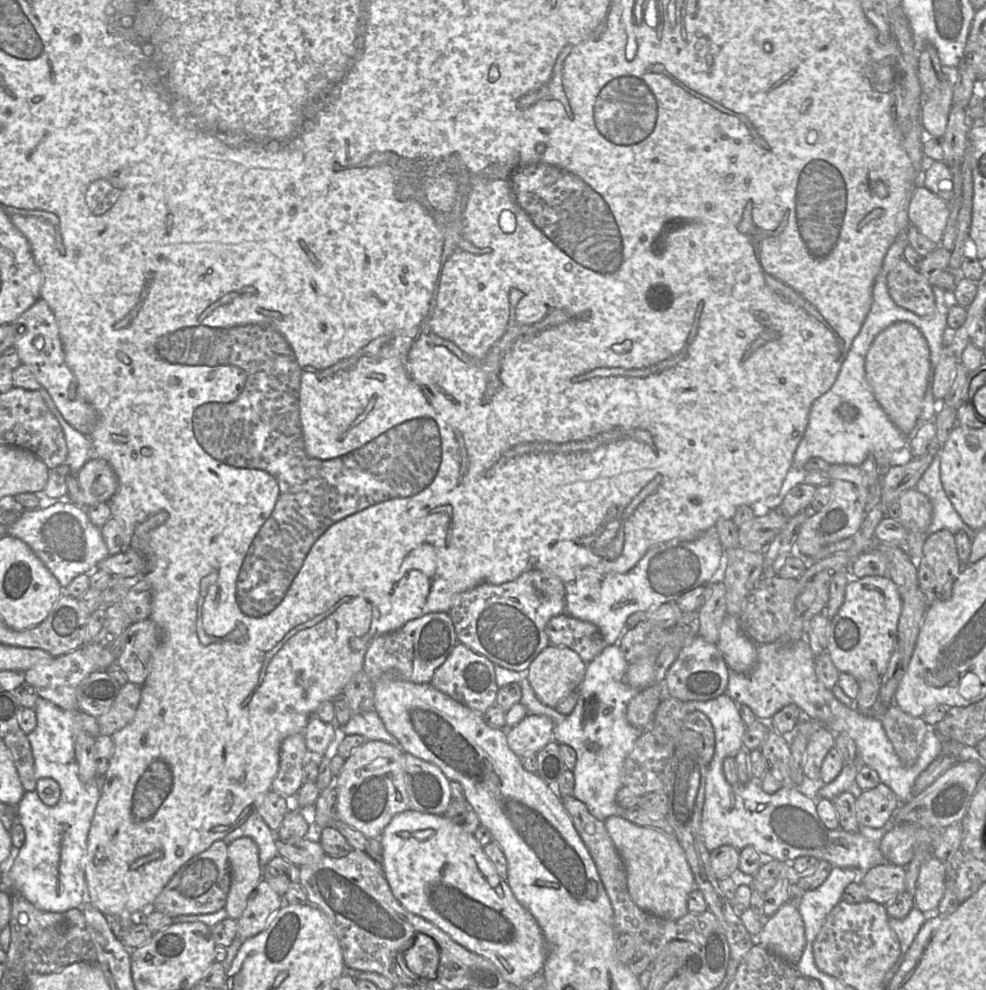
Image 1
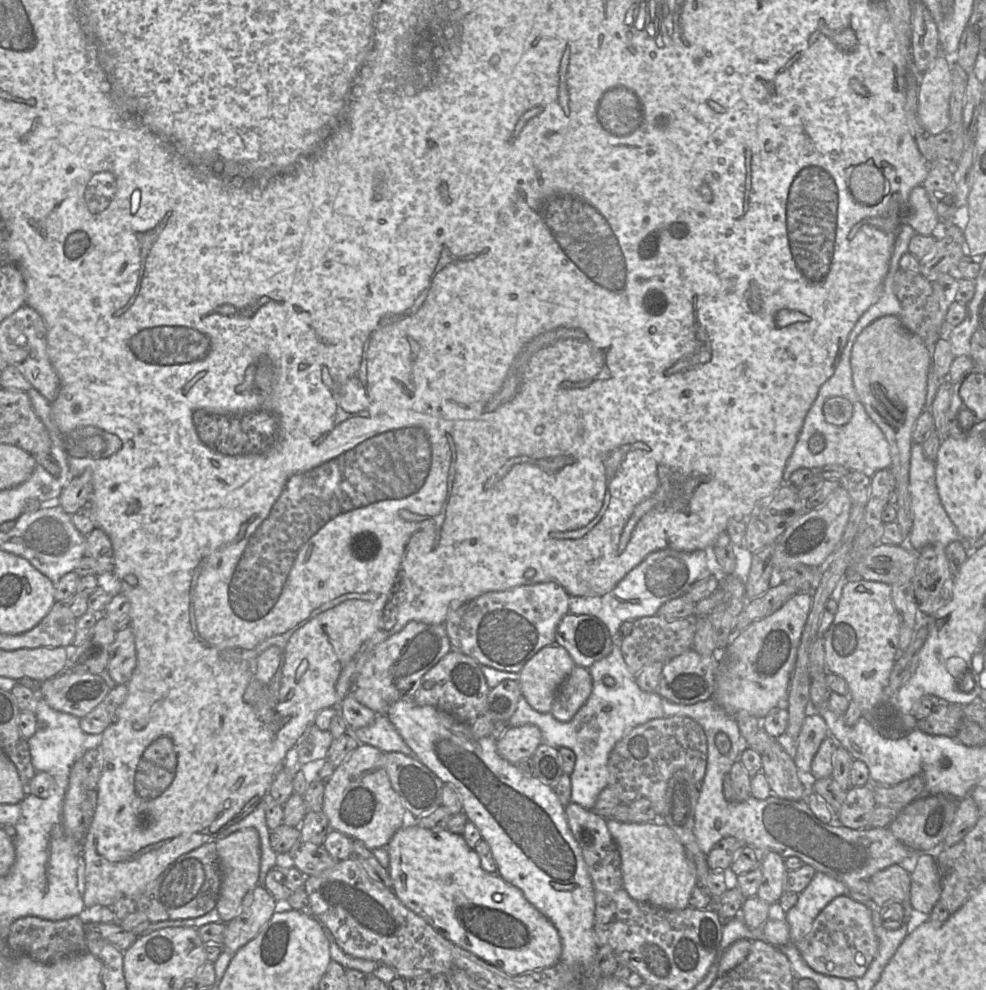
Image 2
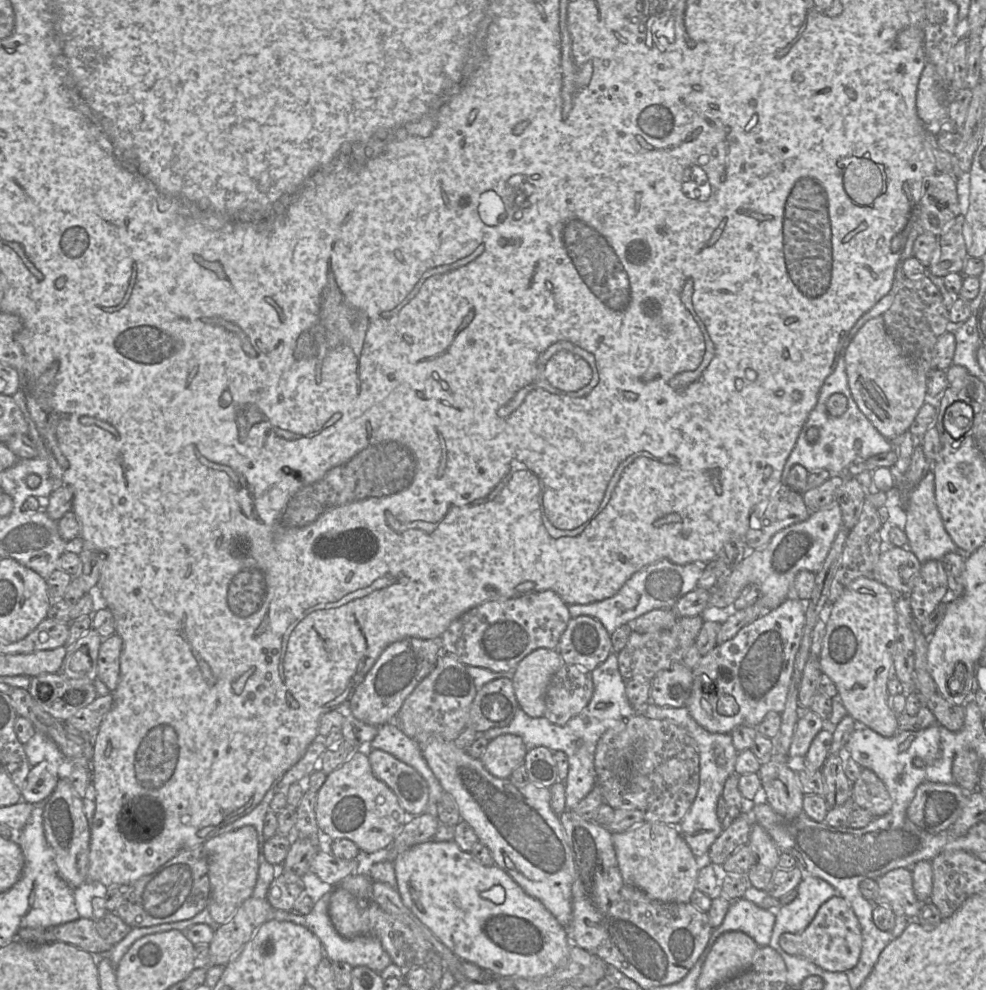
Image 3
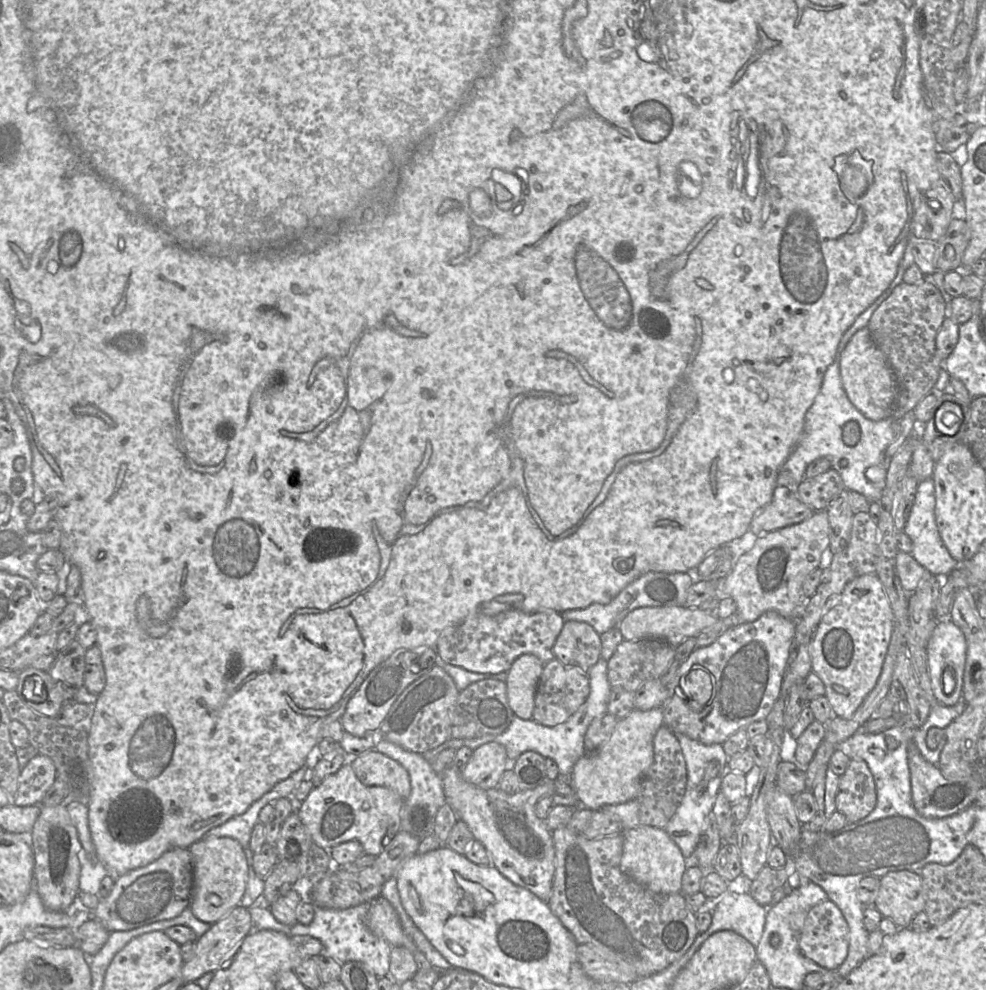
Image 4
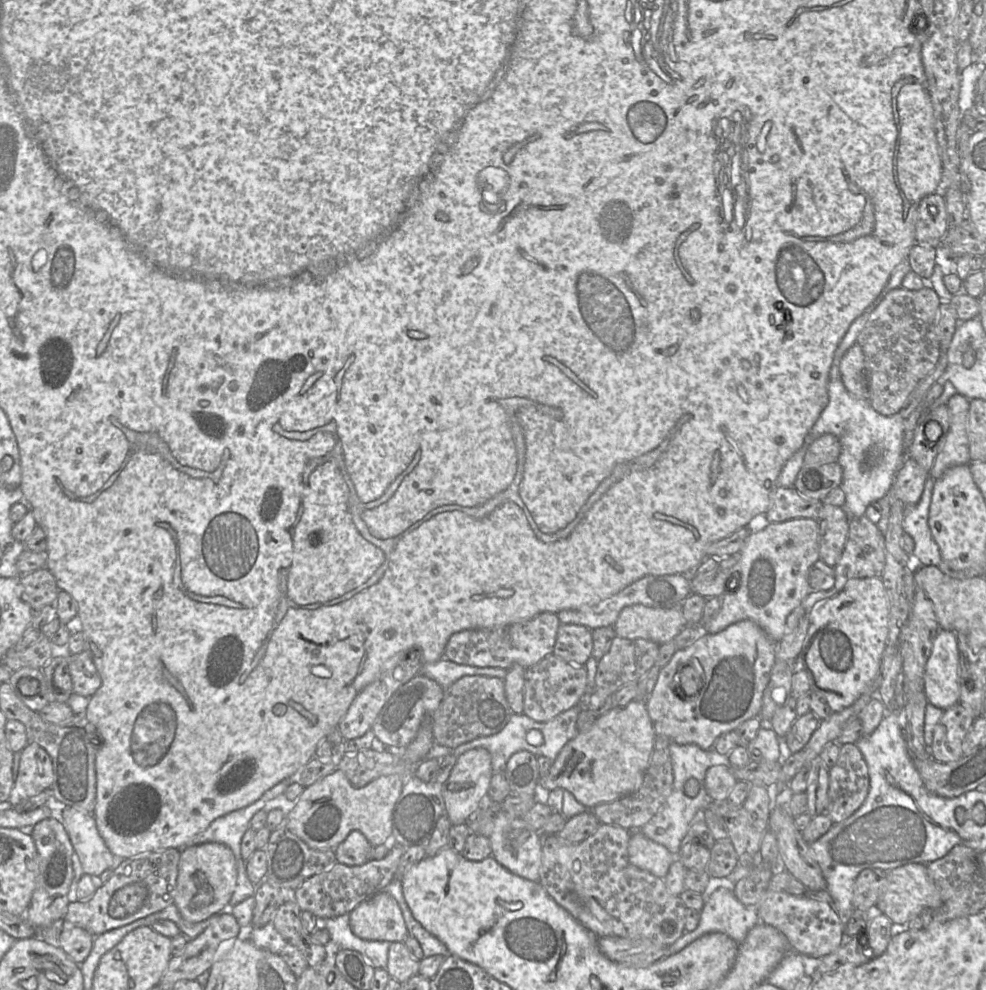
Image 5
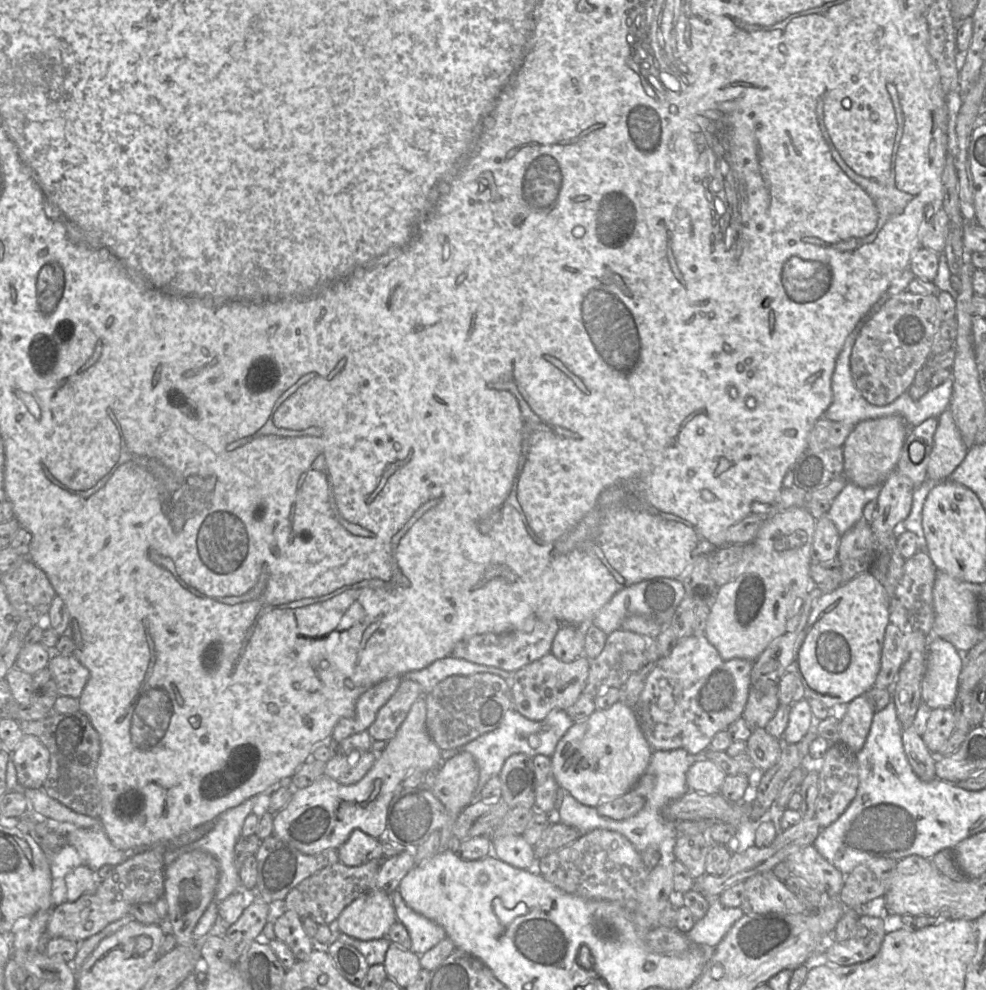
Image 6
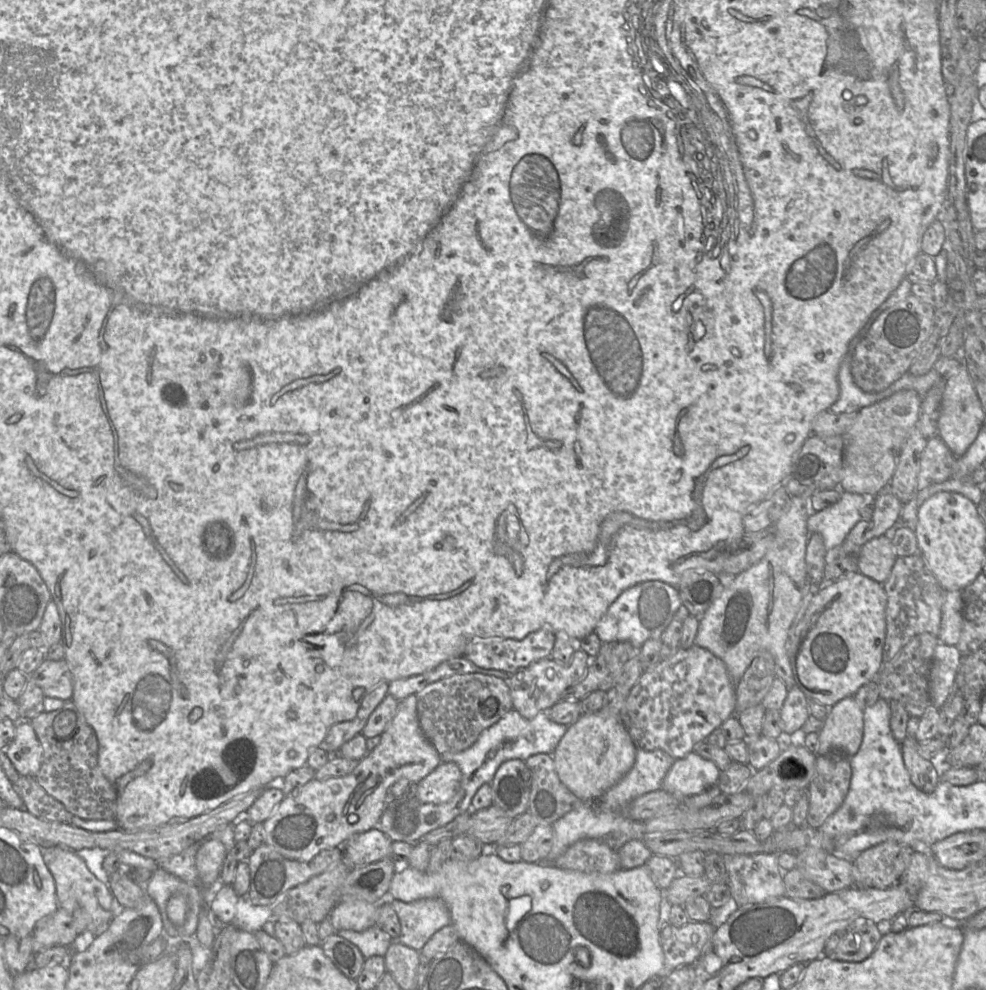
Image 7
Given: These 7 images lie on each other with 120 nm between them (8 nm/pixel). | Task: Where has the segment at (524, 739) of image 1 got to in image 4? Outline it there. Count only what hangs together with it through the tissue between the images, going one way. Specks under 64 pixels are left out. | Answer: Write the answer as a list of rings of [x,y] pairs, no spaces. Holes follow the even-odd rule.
[[[489,742],[473,750],[462,769],[462,777],[482,789],[497,788],[506,770],[508,761],[506,749],[497,742]]]

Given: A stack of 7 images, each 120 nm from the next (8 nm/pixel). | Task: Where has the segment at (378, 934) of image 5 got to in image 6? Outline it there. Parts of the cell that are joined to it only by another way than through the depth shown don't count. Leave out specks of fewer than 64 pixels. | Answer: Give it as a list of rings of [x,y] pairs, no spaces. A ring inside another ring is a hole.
[[[371,889],[350,903],[337,918],[339,931],[353,938],[369,941],[387,937],[390,927],[397,921],[390,894]]]

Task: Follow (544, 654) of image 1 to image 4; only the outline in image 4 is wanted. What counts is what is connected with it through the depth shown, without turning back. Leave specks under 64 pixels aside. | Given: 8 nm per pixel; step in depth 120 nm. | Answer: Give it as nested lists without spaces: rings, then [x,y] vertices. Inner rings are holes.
[[[533,654],[514,660],[506,679],[507,698],[514,714],[521,719],[533,717],[535,695],[544,663]]]

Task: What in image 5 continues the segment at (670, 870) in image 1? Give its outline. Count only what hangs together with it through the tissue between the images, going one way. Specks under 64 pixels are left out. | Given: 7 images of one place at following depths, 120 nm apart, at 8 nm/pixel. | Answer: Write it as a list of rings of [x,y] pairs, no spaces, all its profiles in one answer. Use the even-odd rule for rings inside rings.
[[[641,831],[631,832],[628,845],[629,862],[635,867],[663,879],[676,861],[676,856],[664,846],[647,838]]]

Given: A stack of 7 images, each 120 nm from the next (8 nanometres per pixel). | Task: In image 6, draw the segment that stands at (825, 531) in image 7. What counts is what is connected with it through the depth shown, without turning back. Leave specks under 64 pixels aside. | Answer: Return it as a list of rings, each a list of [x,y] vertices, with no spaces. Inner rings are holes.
[[[848,482],[833,499],[827,516],[835,524],[839,534],[844,535],[855,523],[863,518],[864,506],[876,500],[883,484],[862,488]]]

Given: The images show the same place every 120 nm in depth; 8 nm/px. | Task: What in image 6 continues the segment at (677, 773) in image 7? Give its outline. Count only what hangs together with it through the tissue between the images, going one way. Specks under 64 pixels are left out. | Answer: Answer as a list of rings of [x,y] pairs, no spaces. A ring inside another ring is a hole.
[[[702,759],[695,762],[686,774],[686,782],[695,792],[719,794],[727,775],[711,760]]]

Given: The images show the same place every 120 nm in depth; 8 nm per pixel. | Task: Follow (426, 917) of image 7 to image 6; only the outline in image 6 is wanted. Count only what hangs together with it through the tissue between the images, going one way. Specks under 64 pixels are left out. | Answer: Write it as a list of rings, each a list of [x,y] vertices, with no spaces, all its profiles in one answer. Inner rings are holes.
[[[398,890],[390,893],[390,897],[397,920],[410,935],[411,951],[421,956],[447,937],[442,926],[408,907]]]

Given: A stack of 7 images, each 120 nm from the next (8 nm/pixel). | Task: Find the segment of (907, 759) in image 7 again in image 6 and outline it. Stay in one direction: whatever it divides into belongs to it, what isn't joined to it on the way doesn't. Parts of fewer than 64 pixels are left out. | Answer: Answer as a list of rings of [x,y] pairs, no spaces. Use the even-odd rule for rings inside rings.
[[[912,725],[903,729],[902,742],[907,759],[919,779],[924,782],[934,780],[936,755],[929,751]]]

